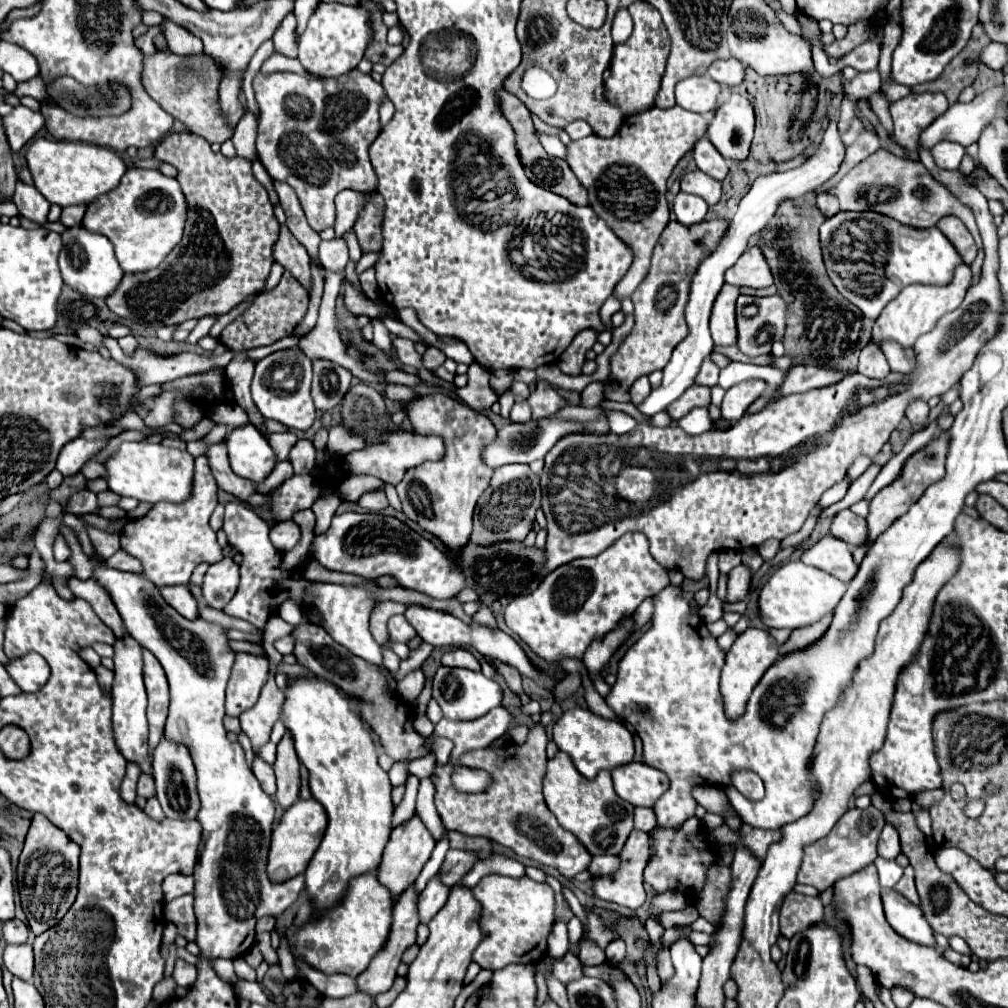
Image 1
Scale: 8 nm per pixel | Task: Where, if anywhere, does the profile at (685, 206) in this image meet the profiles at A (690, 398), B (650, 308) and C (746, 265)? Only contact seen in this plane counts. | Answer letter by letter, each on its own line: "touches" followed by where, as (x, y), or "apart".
A: apart
B: touches (685, 224)
C: apart

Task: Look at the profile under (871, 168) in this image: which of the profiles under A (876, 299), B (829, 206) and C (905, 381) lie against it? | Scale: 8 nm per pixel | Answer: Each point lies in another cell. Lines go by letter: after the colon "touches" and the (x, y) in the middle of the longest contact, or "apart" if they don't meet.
A: touches (888, 216)
B: touches (836, 197)
C: touches (957, 197)

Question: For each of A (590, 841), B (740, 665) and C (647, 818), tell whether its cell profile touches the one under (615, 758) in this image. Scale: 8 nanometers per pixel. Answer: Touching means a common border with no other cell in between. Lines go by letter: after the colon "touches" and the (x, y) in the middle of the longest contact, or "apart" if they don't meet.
A: touches (578, 769)
B: apart
C: apart

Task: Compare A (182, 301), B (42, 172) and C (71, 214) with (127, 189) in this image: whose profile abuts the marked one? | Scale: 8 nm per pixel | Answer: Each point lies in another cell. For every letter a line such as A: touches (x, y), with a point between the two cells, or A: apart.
A: touches (182, 235)
B: touches (112, 189)
C: touches (84, 215)

